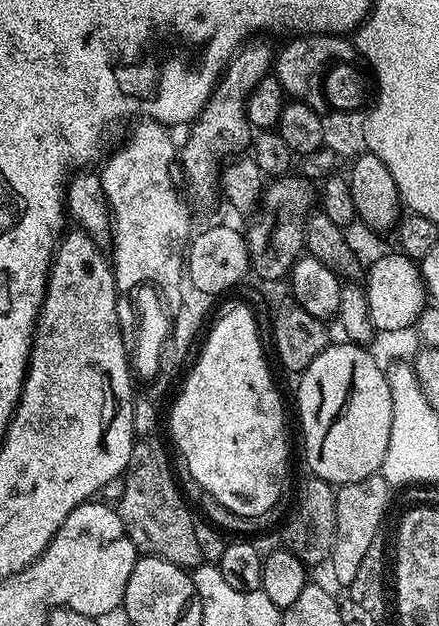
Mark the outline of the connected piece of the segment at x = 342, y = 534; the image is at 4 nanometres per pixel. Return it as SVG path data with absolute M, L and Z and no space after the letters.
M381 473L368 476L364 480L349 482L347 486L337 487L335 493L335 534L331 546L328 566L334 569L342 588L349 587L350 581L360 569L360 562L368 551L368 544L375 536L377 529L387 521L386 509L390 506L392 487Z

